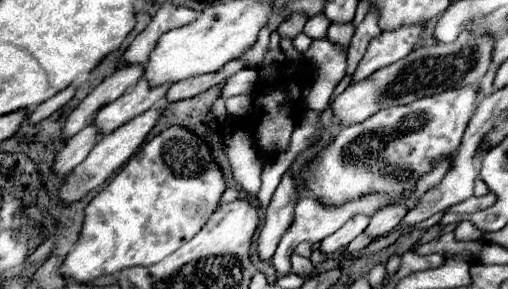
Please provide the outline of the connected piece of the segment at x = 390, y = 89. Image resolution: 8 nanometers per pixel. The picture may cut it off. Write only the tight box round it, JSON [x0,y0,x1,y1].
[330,32,492,126]

